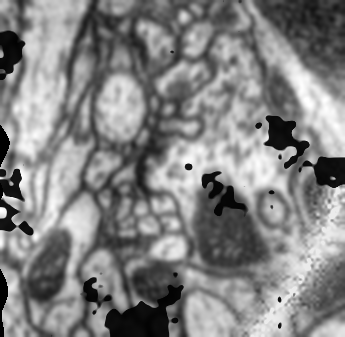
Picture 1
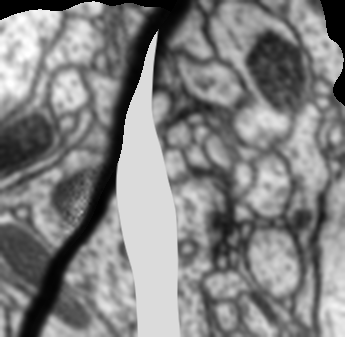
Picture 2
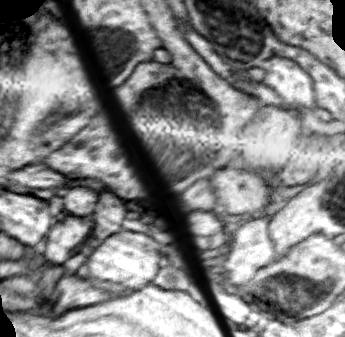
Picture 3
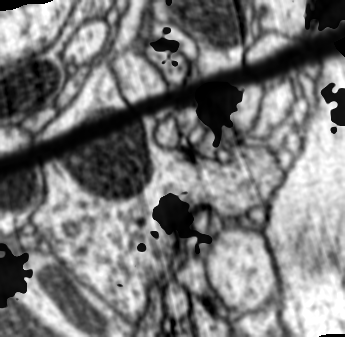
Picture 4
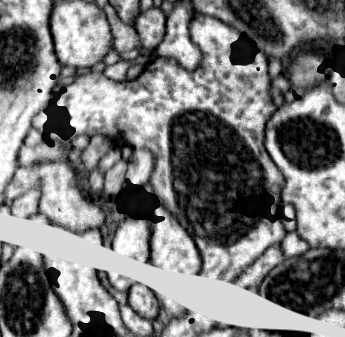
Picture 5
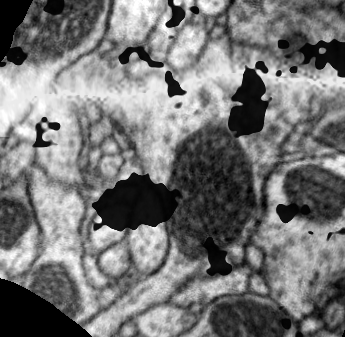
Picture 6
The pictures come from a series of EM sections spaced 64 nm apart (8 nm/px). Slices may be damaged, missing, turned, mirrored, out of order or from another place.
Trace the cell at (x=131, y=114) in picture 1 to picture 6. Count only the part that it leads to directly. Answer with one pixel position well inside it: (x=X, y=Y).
(x=139, y=1)

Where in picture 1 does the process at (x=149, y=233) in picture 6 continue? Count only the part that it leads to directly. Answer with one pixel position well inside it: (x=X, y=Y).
(x=212, y=328)

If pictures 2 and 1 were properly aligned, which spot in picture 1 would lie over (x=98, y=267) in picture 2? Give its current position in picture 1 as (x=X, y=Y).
(x=232, y=117)

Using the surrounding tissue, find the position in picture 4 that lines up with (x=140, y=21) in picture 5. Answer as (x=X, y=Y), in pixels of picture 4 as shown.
(x=190, y=299)

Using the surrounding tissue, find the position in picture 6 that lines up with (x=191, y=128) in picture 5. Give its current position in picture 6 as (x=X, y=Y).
(x=201, y=149)

